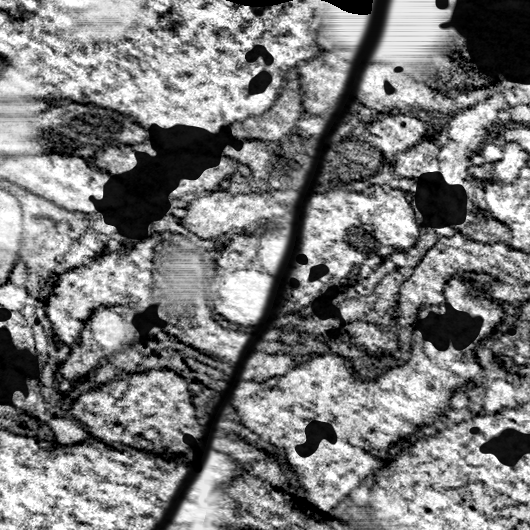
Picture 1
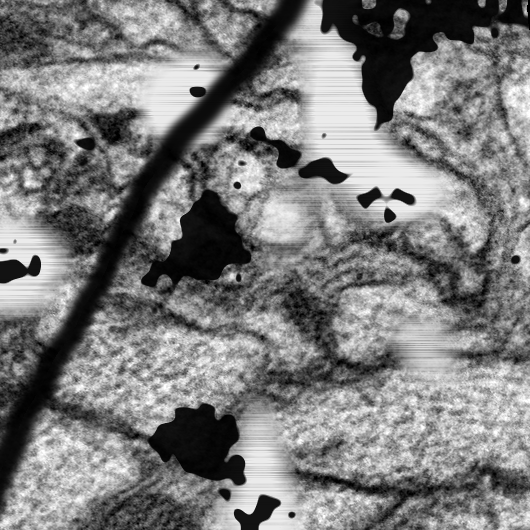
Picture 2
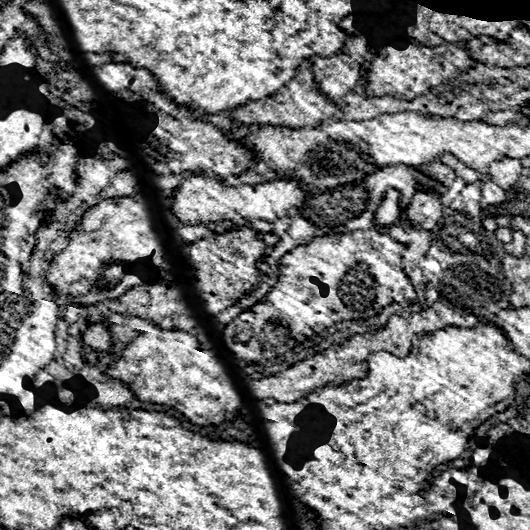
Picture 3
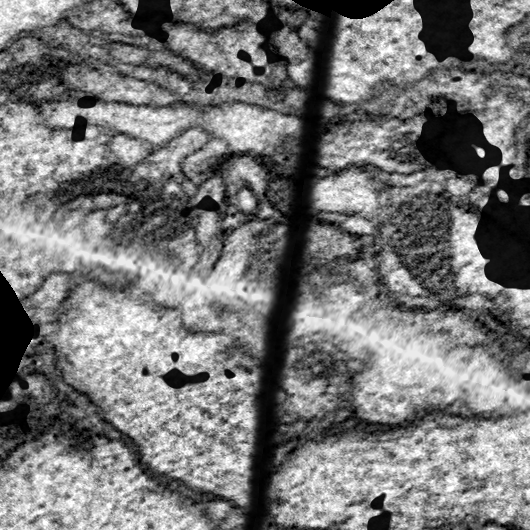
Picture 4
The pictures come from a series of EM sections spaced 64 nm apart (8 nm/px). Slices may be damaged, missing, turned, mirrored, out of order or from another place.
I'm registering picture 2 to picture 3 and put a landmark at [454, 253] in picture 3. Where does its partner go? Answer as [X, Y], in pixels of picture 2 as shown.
[94, 197]

